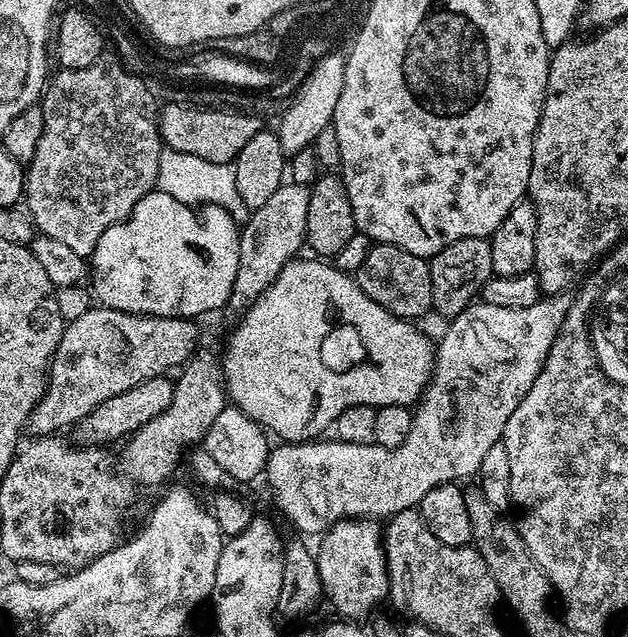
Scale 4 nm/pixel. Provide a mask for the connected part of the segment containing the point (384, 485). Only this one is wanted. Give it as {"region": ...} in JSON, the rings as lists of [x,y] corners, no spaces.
{"region":[[[569,293],[541,297],[537,303],[527,308],[503,308],[500,305],[474,301],[470,303],[467,309],[463,309],[463,313],[452,316],[448,320],[449,328],[442,333],[441,340],[439,338],[436,340],[433,376],[429,379],[429,384],[426,385],[425,391],[421,394],[421,398],[416,404],[413,411],[413,420],[411,421],[411,433],[407,433],[407,441],[403,441],[403,445],[399,445],[395,449],[387,449],[386,447],[380,447],[378,443],[374,442],[343,443],[336,437],[329,437],[330,439],[326,438],[324,441],[310,441],[308,443],[282,442],[277,445],[281,447],[274,446],[270,450],[269,459],[265,462],[263,475],[264,478],[269,478],[270,489],[273,490],[274,497],[281,502],[282,513],[302,531],[298,531],[302,536],[310,537],[309,535],[314,535],[314,537],[320,537],[330,527],[334,527],[340,519],[376,519],[385,521],[397,515],[400,511],[414,510],[423,501],[423,497],[427,497],[427,493],[431,493],[431,489],[435,489],[435,485],[457,483],[462,481],[461,479],[467,478],[468,475],[476,476],[483,465],[483,457],[491,450],[491,445],[501,442],[503,429],[507,425],[507,420],[511,418],[511,413],[515,413],[515,409],[519,409],[519,401],[523,401],[523,397],[527,397],[527,389],[531,389],[535,377],[539,377],[539,373],[545,364],[545,358],[549,356],[549,350],[563,325],[563,321],[567,317],[572,303],[573,295]]]}

